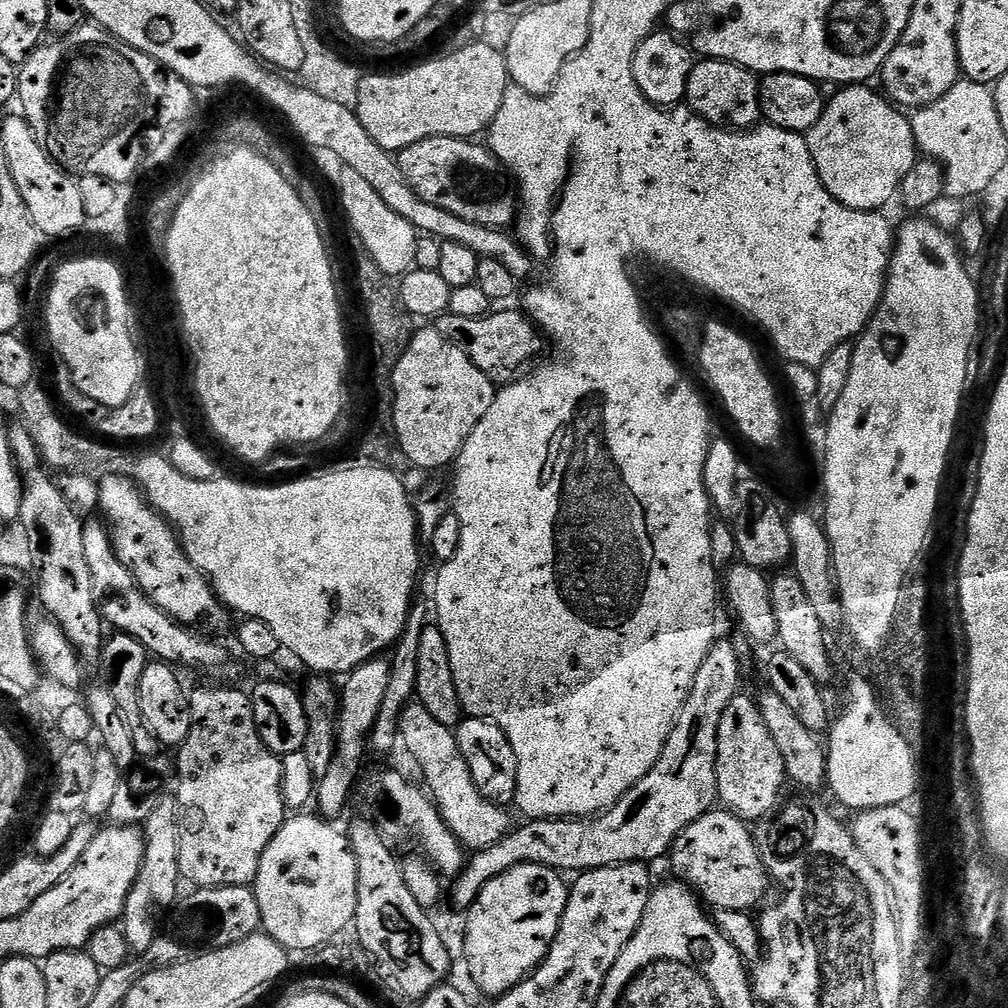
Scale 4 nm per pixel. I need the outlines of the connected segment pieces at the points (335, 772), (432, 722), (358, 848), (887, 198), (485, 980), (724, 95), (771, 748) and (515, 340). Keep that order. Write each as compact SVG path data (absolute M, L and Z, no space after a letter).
M377 658L375 660L368 660L363 664L362 666L358 666L353 672L347 673L346 679L348 680L345 682L345 684L342 684L342 691L340 692L340 715L338 717L338 731L336 733L336 753L334 754L334 758L330 762L330 770L326 770L326 774L322 777L319 777L318 783L316 785L316 794L314 797L314 804L315 807L320 807L318 809L319 815L324 818L336 818L332 816L340 816L344 812L344 807L348 804L348 799L352 796L352 787L356 784L356 775L360 772L360 763L364 760L364 748L366 752L366 745L369 743L370 737L372 735L372 728L375 725L375 720L378 718L378 714L380 709L382 708L382 702L386 695L386 688L388 687L390 683L390 676L391 676L391 668L392 665L389 663L387 659L384 660L384 658Z
M412 702L401 716L399 739L402 748L404 746L412 755L413 762L420 767L424 775L423 787L435 802L440 816L465 849L489 848L507 835L510 831L508 816L504 813L507 811L493 800L487 800L478 790L470 774L470 766L466 766L466 758L462 758L462 750L458 750L453 729L442 726L442 722L431 716L430 710L426 710L419 702Z
M356 818L350 824L348 837L358 870L356 912L352 923L357 943L393 972L398 992L400 990L414 1002L421 1001L449 979L452 965L448 948L429 917L429 911L415 901L406 885L403 865L398 856L396 860L377 823L373 819Z
M872 86L841 87L840 93L825 103L822 118L814 122L806 139L829 194L854 210L874 212L887 209L887 204L897 199L900 183L916 165L918 149L911 119L879 91L868 87Z
M523 864L498 874L498 878L482 886L467 913L464 956L468 959L466 970L474 976L485 997L506 994L515 984L531 976L546 958L568 901L570 888L563 879L555 868Z
M700 58L692 65L686 86L686 104L696 115L717 128L751 130L761 123L760 80L757 73L728 60Z
M736 695L730 706L726 706L722 726L718 726L716 791L722 804L724 800L725 809L735 812L745 822L760 822L777 811L786 777L782 754L778 754L778 746L774 746L774 738L766 730L759 703L744 695Z
M493 310L478 318L445 314L435 321L434 326L446 339L459 346L474 362L474 366L478 366L478 370L482 370L482 374L486 374L486 378L490 378L497 386L515 381L525 371L523 368L540 352L541 333L537 325L520 310Z

